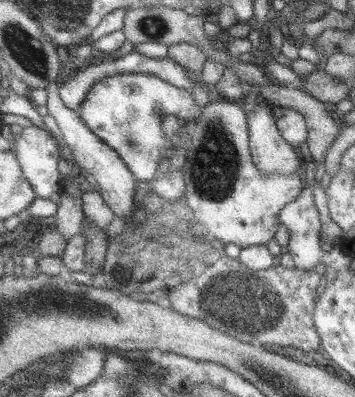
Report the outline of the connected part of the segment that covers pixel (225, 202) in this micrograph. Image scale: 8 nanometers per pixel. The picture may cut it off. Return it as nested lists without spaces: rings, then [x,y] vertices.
[[[211,97],[189,129],[190,149],[186,152],[181,171],[186,186],[184,198],[192,211],[197,230],[203,237],[219,240],[224,245],[234,244],[240,249],[252,245],[266,247],[280,226],[278,211],[292,202],[305,186],[302,173],[296,172],[289,176],[263,174],[254,167],[249,151],[246,114],[243,108],[231,100]]]

